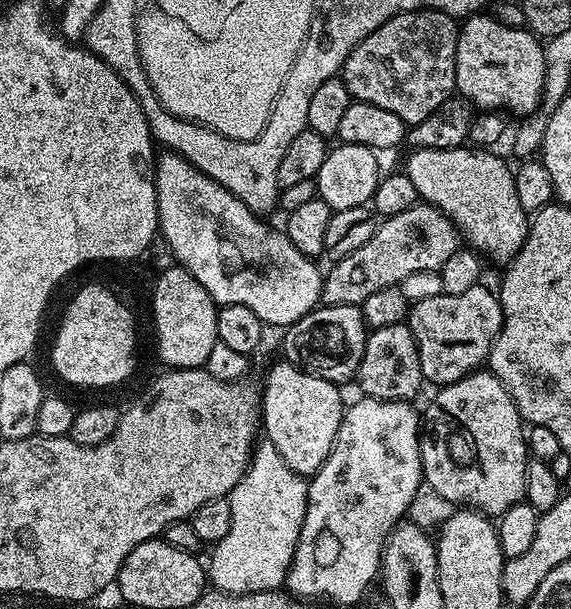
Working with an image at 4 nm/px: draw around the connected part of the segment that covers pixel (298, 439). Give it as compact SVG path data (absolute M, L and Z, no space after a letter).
M288 362L280 363L270 370L261 392L263 436L279 450L283 462L295 474L311 478L331 454L347 404L341 401L342 389L338 385L315 378Z

